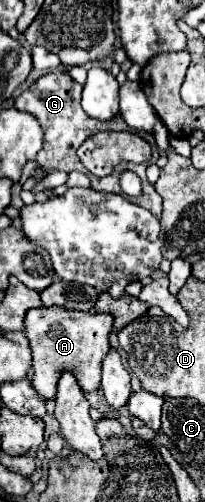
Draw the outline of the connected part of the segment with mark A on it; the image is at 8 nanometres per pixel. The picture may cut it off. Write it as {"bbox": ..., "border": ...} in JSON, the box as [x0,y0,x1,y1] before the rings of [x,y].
{"bbox":[24,306,112,398],"border":[[[60,306],[34,308],[34,310],[26,312],[24,324],[26,324],[24,334],[26,334],[26,338],[30,342],[30,348],[32,348],[32,370],[34,370],[34,376],[32,376],[30,384],[34,386],[34,390],[42,398],[54,398],[56,396],[56,382],[58,382],[58,378],[60,378],[62,372],[72,372],[84,392],[98,390],[102,360],[104,360],[104,356],[110,350],[110,344],[108,344],[108,334],[112,330],[112,318],[110,318],[110,314],[74,312],[74,310],[64,310]]]}

